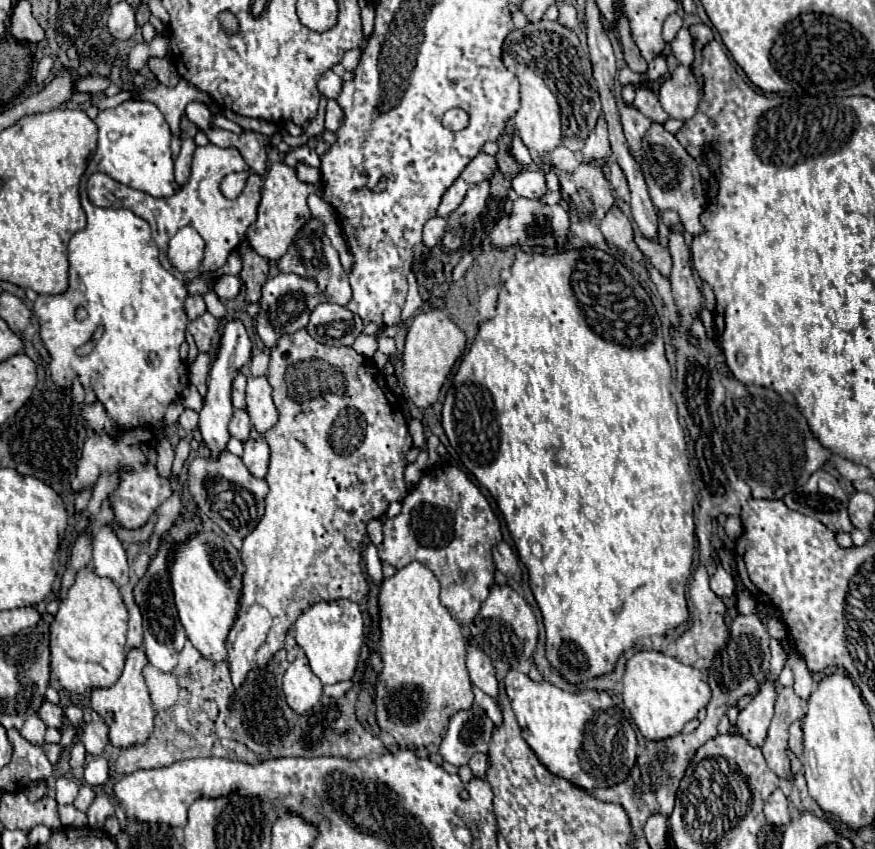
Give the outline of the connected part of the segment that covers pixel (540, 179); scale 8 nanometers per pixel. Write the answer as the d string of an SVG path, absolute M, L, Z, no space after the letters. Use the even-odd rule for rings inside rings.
M521 171L515 179L513 179L513 189L517 191L519 197L527 197L527 199L537 199L543 197L547 193L547 185L545 185L545 173L543 171Z

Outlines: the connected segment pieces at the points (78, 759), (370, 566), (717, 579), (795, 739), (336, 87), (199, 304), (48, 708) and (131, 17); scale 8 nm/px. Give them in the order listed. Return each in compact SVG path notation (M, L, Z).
M77 742L71 745L69 751L69 765L71 767L72 773L75 778L81 780L83 779L84 773L84 762L86 758L86 750L81 742Z
M373 543L367 545L367 573L375 583L383 581L383 573L381 573L381 559L377 555L377 547Z
M723 567L717 569L717 573L711 577L711 589L715 591L717 597L731 597L733 589L735 589L733 577Z
M795 721L789 729L789 749L801 757L803 755L803 731L801 731L801 723Z
M331 69L325 71L325 75L321 75L321 79L319 79L319 91L327 99L335 99L341 93L341 87L343 87L343 79L339 75L335 75Z
M201 295L187 297L187 301L185 301L185 313L187 313L189 319L201 317L205 313L205 301L203 301L203 297Z
M45 701L39 709L39 717L41 721L47 725L47 727L55 727L55 729L61 729L65 723L67 723L67 717L63 713L63 709L59 705L53 705L49 701Z
M121 1L117 3L113 9L111 9L111 15L109 15L109 31L115 39L121 39L121 41L127 41L135 35L137 31L137 23L135 23L135 11L131 9L131 5L127 1Z

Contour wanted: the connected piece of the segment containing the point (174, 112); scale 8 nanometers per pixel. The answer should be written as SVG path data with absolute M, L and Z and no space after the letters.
M181 79L177 83L177 87L173 87L173 89L159 85L157 89L141 87L137 91L141 93L141 99L151 101L159 107L159 111L165 115L165 121L169 123L173 135L179 135L179 121L181 121L181 113L187 103L191 103L191 101L203 101L203 103L209 101L211 103L209 95L205 95L203 91L197 91L197 87L193 87L185 79Z

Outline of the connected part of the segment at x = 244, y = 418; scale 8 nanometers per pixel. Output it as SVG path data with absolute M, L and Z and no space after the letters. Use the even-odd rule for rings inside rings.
M235 409L235 415L233 415L231 425L229 425L229 433L231 433L231 437L235 437L235 439L239 439L239 441L243 443L243 441L249 439L251 429L253 429L253 425L251 425L251 419L249 419L247 411L243 411L243 409Z

